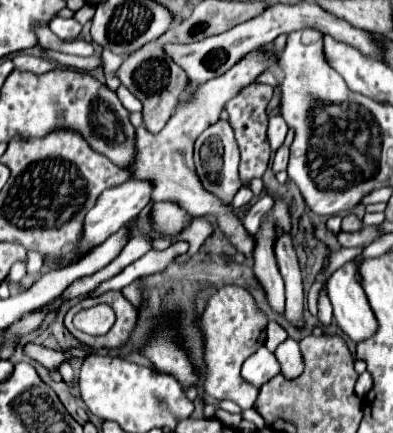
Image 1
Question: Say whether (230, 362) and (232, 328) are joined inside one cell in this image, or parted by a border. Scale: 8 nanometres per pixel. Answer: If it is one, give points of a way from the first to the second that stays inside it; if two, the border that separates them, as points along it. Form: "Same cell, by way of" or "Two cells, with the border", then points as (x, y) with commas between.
Same cell, by way of (219, 353)

